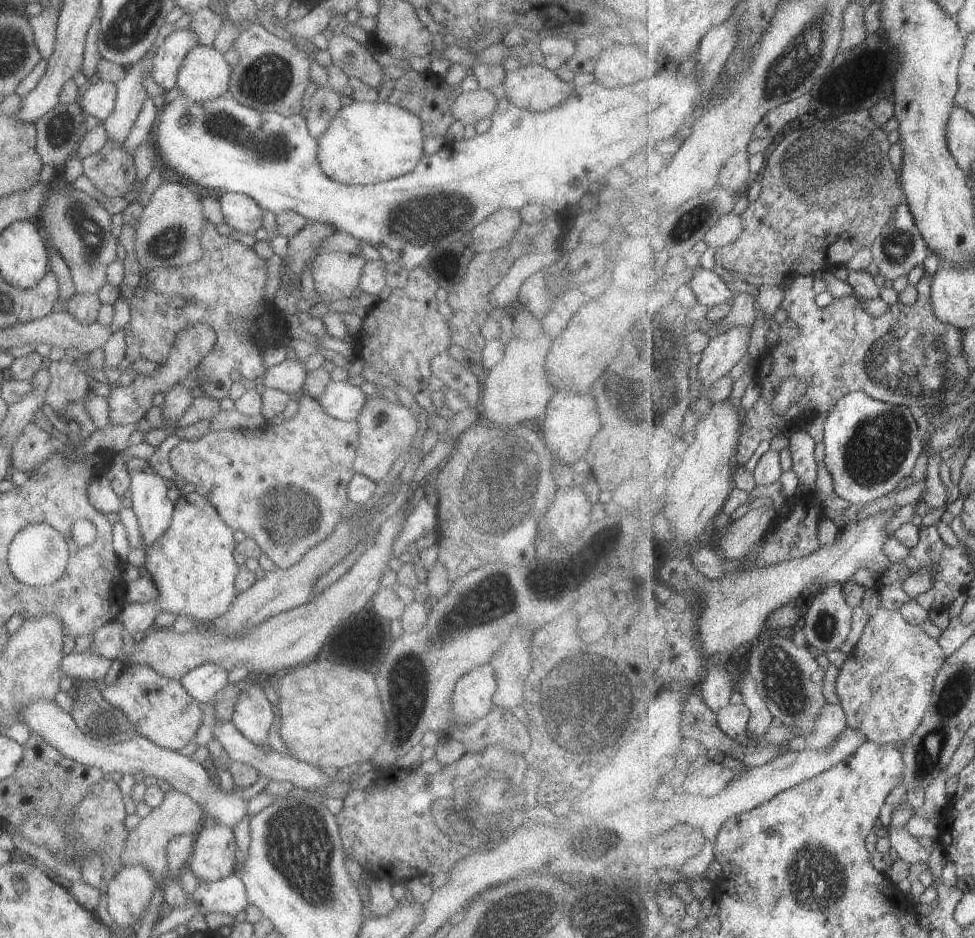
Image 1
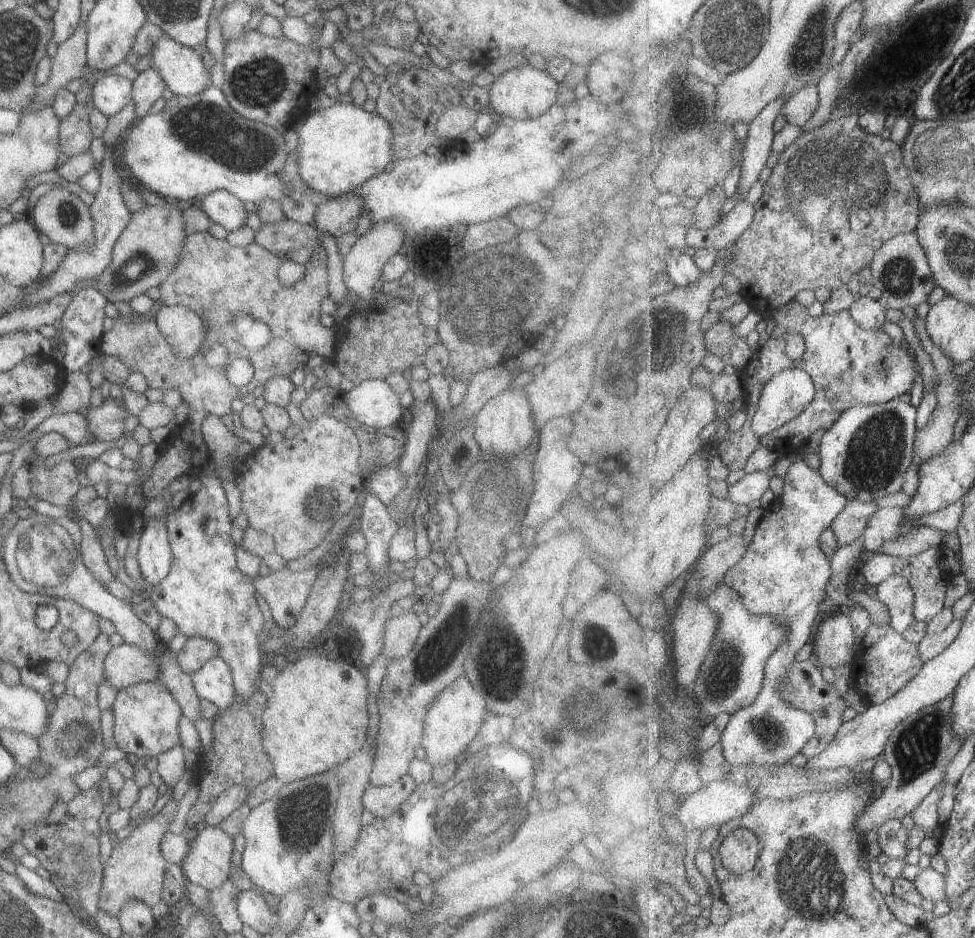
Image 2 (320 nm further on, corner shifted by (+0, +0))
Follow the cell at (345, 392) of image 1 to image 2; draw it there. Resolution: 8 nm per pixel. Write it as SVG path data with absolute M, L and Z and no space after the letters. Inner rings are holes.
M368 379L359 385L354 385L351 390L341 393L339 402L343 404L350 416L361 425L380 429L400 424L403 408L399 404L399 399L383 379Z

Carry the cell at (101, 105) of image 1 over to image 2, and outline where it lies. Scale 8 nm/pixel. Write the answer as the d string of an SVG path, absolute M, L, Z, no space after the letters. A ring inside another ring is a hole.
M117 75L99 78L91 88L93 106L107 119L116 114L129 102L132 82Z

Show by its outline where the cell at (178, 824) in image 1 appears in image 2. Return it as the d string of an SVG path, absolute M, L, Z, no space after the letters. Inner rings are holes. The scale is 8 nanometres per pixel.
M169 799L157 814L136 822L130 828L129 836L114 842L111 854L102 864L102 880L98 895L99 910L107 912L109 916L117 917L119 908L129 898L141 900L149 907L160 901L162 880L167 863L161 857L159 842L168 831L168 826L176 814L177 805L177 800Z

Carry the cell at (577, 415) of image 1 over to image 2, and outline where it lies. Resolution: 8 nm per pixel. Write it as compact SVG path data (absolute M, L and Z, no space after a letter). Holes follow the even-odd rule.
M551 418L539 430L539 444L537 444L537 452L533 456L533 480L535 480L533 484L535 486L529 496L525 516L521 518L521 528L537 528L547 518L551 518L553 512L559 508L559 504L567 498L573 484L579 480L583 466L571 452L567 452L565 442L563 442L563 436L569 432L571 432L569 418Z

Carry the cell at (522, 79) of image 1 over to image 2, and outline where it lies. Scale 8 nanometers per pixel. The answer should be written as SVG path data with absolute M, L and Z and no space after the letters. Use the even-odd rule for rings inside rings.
M522 65L507 70L498 78L491 79L487 86L489 107L497 114L515 119L536 118L546 112L555 102L558 83L548 76L544 70Z

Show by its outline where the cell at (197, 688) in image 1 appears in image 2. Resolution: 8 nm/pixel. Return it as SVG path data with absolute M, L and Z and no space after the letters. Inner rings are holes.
M217 656L207 660L189 674L197 697L225 710L235 700L231 674L227 664Z

